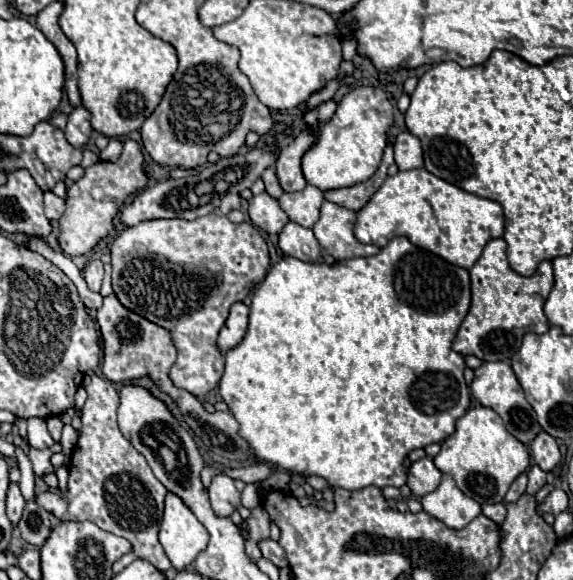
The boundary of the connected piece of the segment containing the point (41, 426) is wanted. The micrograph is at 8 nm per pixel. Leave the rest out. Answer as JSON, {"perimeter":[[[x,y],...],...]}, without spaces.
{"perimeter":[[[28,418],[28,442],[32,448],[50,448],[54,444],[52,436],[48,434],[46,420],[42,418]]]}

